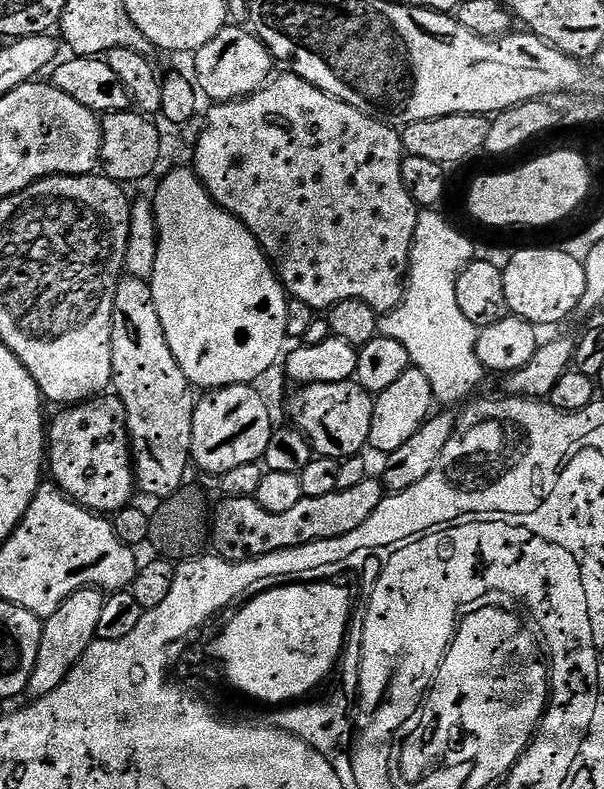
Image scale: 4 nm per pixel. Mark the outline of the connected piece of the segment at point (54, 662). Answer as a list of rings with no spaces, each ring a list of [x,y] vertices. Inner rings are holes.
[[[83,588],[70,594],[70,598],[66,598],[66,602],[58,606],[55,614],[43,621],[36,662],[31,665],[31,675],[26,685],[27,691],[32,691],[33,697],[45,696],[50,694],[50,690],[58,687],[66,678],[66,674],[70,674],[70,670],[80,661],[82,654],[92,645],[92,641],[97,639],[96,627],[105,599],[103,591]]]

